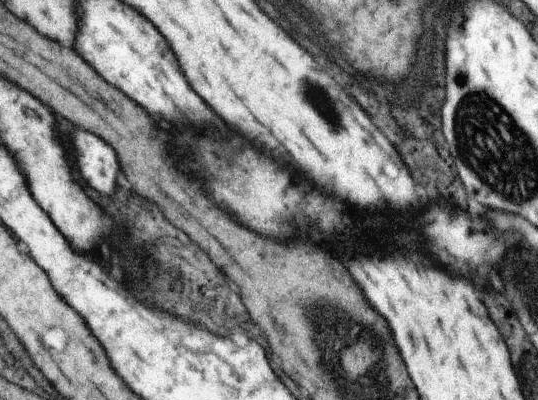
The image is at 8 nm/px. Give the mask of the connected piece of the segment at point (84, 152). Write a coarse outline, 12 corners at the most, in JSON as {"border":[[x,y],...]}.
{"border":[[86,130],[72,132],[76,168],[110,196],[120,172],[116,152]]}

